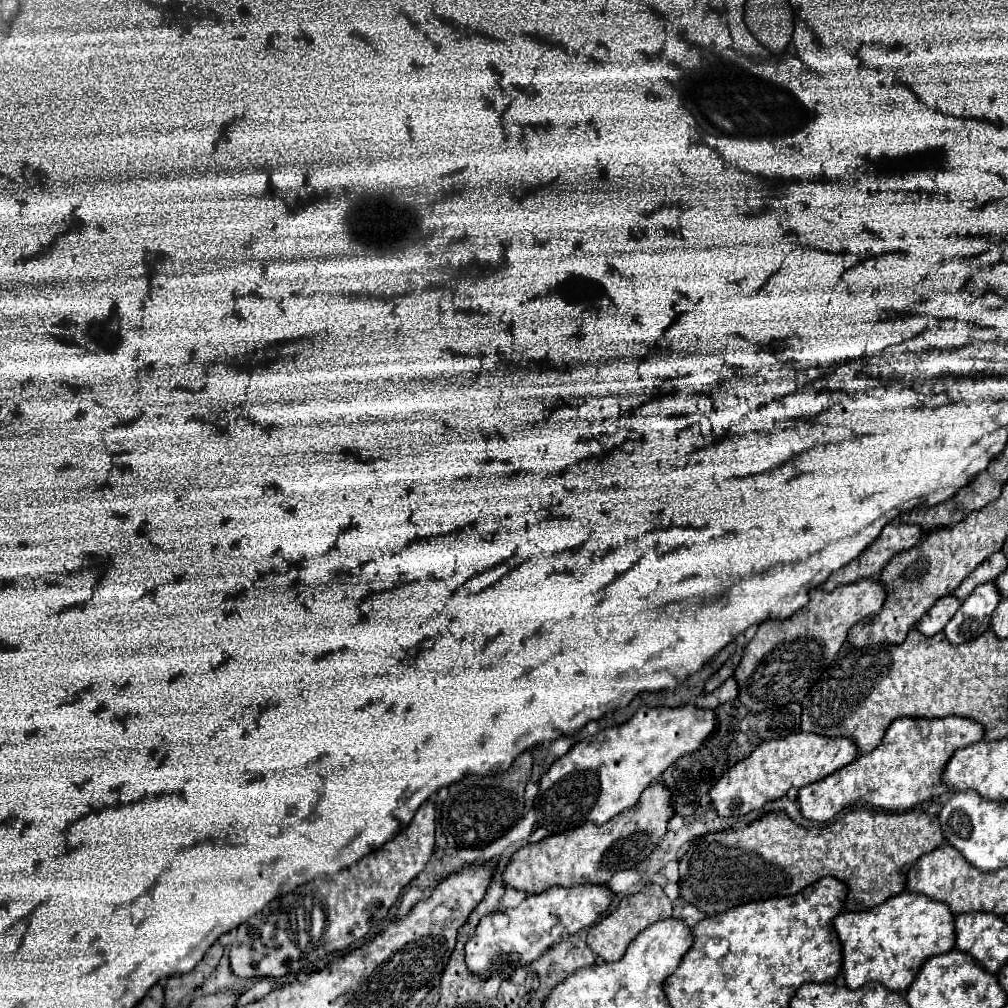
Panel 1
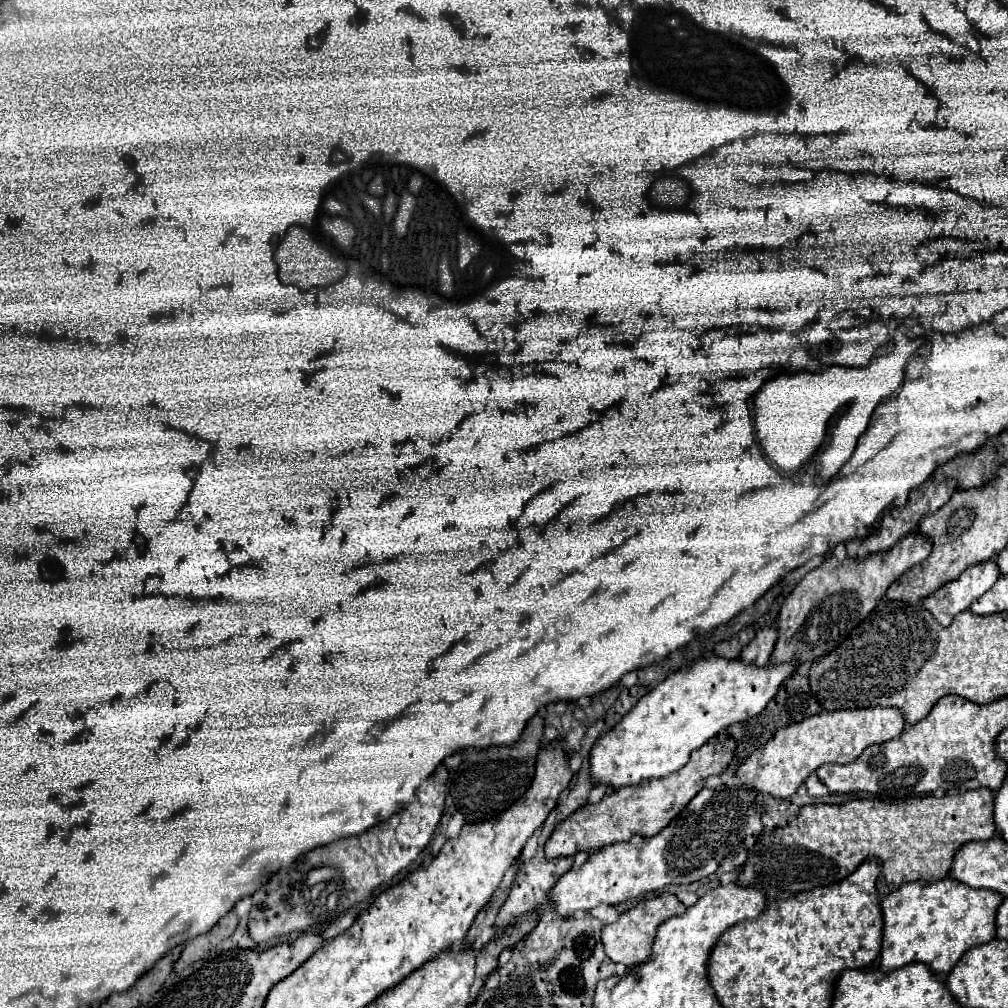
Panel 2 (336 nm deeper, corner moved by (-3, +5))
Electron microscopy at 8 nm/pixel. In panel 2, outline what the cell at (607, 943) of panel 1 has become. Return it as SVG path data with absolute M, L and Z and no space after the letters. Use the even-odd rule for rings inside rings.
M664 892L664 894L656 896L656 898L648 898L648 900L640 902L636 908L626 910L624 914L620 914L620 918L616 922L606 924L602 928L602 942L604 942L604 950L606 950L608 958L612 962L620 962L620 964L624 964L628 968L646 962L650 958L650 954L652 954L652 942L654 942L658 926L662 922L666 922L668 918L684 914L684 912L686 912L686 906L670 892Z

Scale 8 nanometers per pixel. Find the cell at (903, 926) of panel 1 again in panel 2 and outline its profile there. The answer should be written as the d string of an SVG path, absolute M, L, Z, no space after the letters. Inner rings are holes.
M954 878L900 886L882 898L884 940L880 968L890 972L910 962L924 962L934 974L948 976L966 950L996 938L996 912L1002 900L1004 896L994 890L970 888Z

